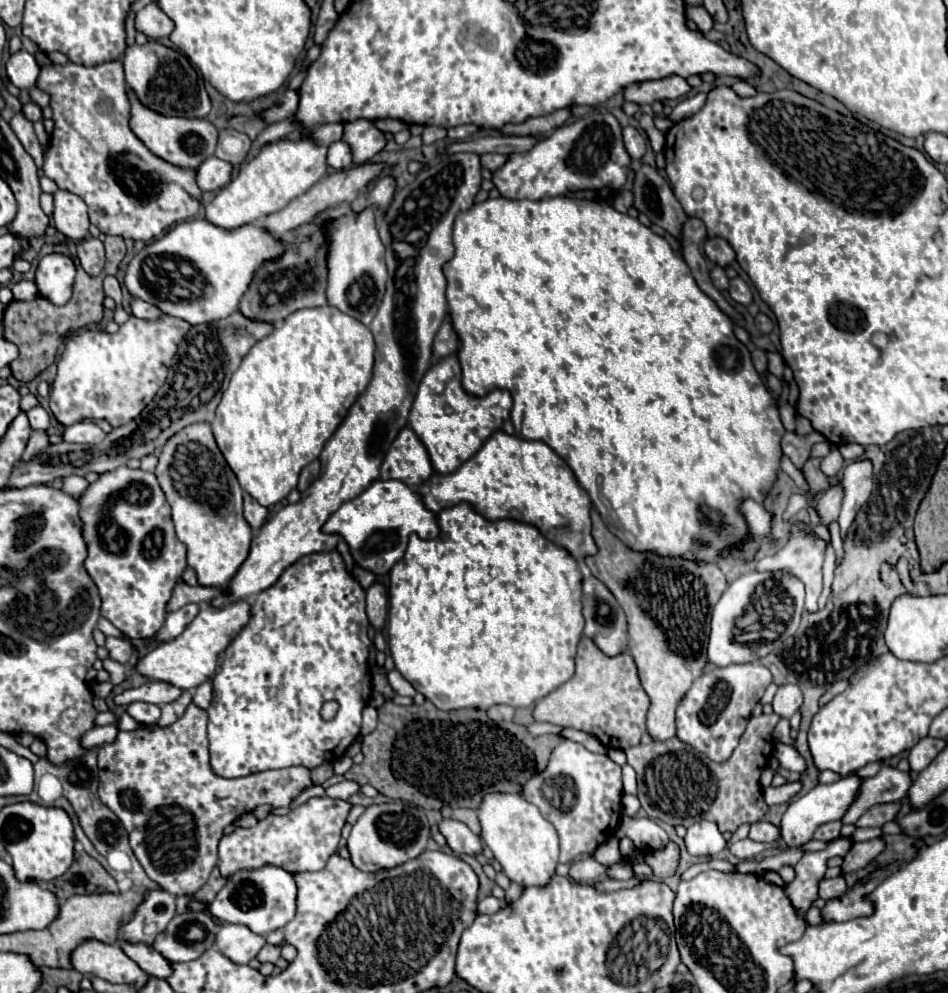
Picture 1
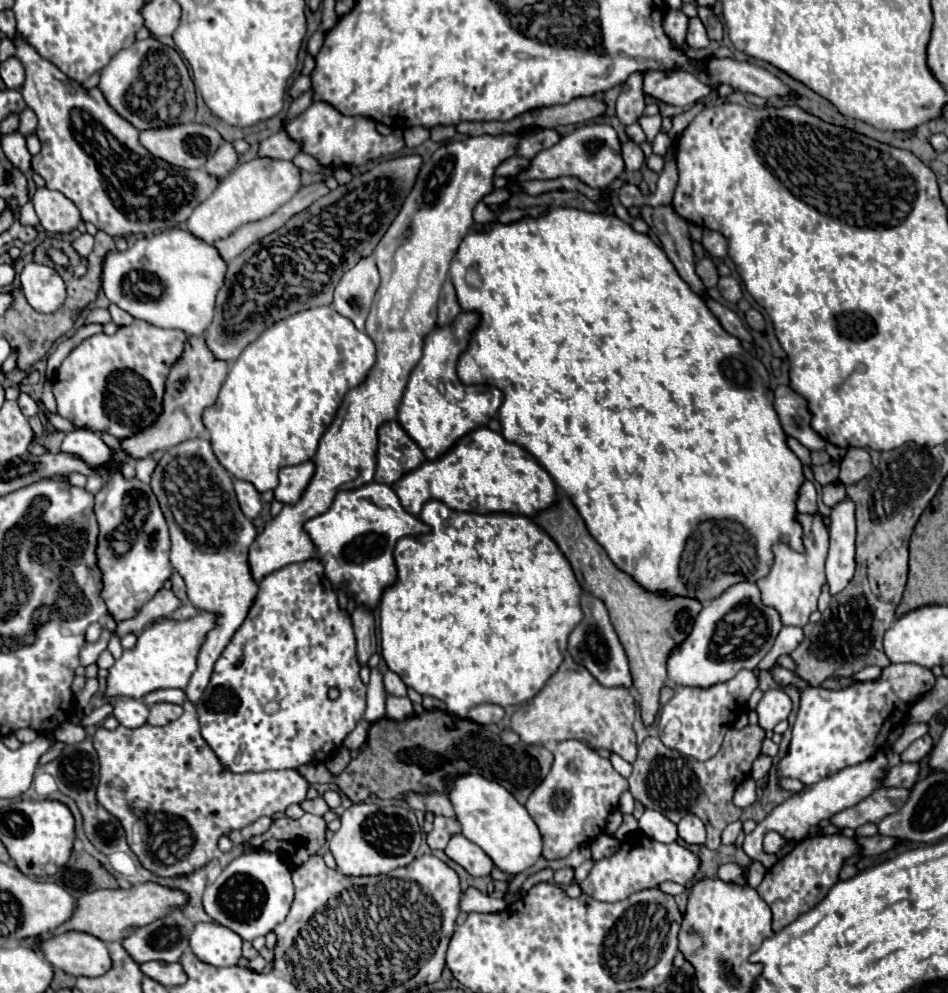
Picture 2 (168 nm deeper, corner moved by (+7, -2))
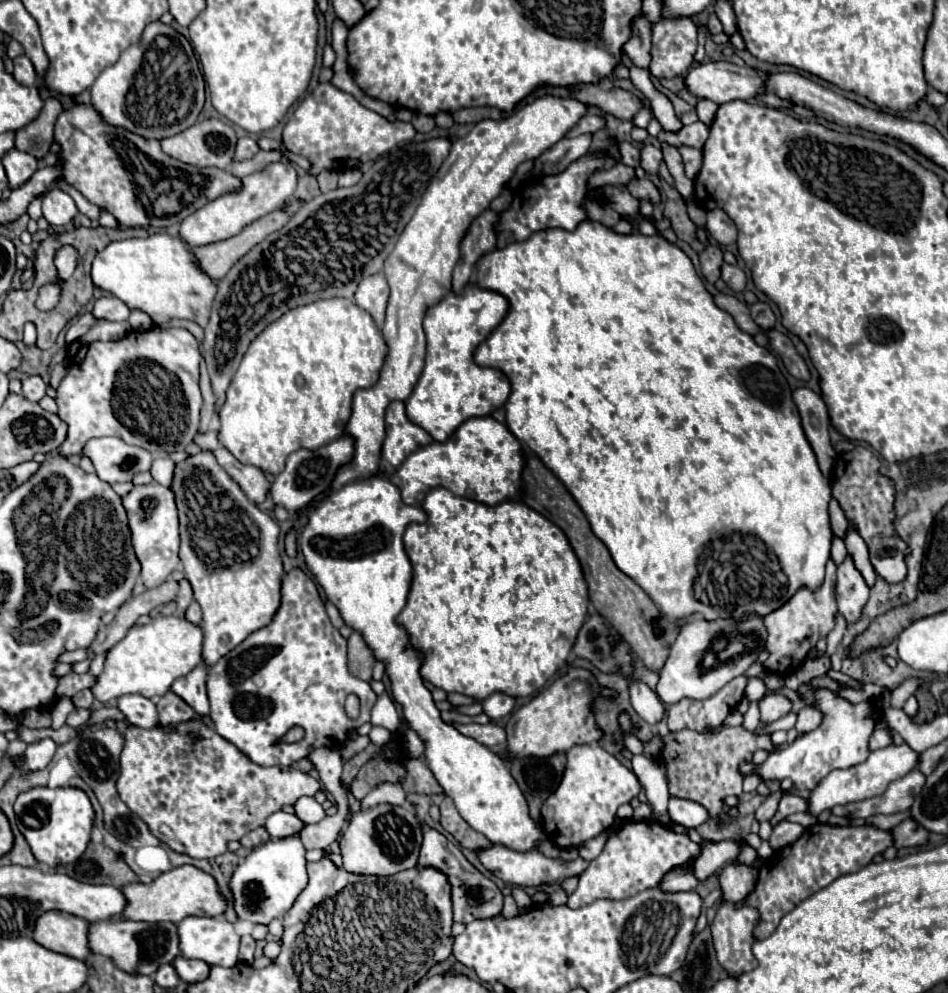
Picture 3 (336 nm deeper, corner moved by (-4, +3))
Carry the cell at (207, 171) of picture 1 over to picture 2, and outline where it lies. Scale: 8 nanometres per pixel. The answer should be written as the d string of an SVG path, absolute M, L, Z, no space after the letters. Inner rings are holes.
M222 142L218 152L214 152L214 156L210 156L210 160L206 162L204 170L214 176L214 178L224 178L230 174L230 170L236 166L238 156L234 152L234 148L228 142Z

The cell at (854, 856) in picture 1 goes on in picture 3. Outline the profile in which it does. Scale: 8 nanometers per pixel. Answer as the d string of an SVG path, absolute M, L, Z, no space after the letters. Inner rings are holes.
M905 819L891 833L893 833L897 849L901 849L901 847L919 847L919 845L929 843L929 831L925 827L921 827L915 819Z

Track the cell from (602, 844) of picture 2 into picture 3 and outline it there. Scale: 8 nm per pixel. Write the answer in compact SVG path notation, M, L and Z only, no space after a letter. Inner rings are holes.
M495 845L491 849L485 849L485 851L479 851L477 853L481 863L495 875L499 877L501 881L505 883L511 883L511 885L517 885L517 887L539 887L539 885L561 885L565 879L569 877L575 877L575 875L581 875L581 871L585 871L587 867L587 861L583 861L581 857L575 859L575 861L563 861L563 859L549 859L545 855L541 855L539 851L513 851L505 845Z

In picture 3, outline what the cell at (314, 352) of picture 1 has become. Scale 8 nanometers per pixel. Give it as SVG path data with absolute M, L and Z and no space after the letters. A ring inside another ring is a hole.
M333 297L333 299L321 299L321 301L315 301L315 303L309 303L309 305L301 305L301 307L295 307L295 309L289 309L287 313L283 313L279 319L275 319L273 323L269 323L249 345L229 389L227 389L227 401L225 405L221 407L221 431L219 431L219 441L223 447L227 447L241 463L245 465L255 465L259 467L261 471L267 471L267 473L281 473L283 467L285 467L285 459L289 453L297 451L297 449L317 449L325 443L331 443L335 441L337 437L343 435L345 431L345 425L351 417L351 401L353 401L353 393L357 389L369 389L373 387L373 383L379 379L379 371L383 367L383 361L385 361L385 355L387 355L387 345L381 337L381 331L379 327L373 323L373 317L363 311L355 301L351 299L341 299L341 297Z

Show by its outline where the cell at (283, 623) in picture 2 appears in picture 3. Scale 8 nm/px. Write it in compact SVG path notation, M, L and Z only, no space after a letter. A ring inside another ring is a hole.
M293 569L283 577L283 589L281 589L281 607L275 613L273 621L249 635L241 645L237 645L233 651L229 651L225 657L221 657L215 665L209 667L207 673L207 695L211 703L211 721L215 725L215 731L231 741L239 751L243 751L251 761L257 765L269 767L269 765L291 765L303 757L307 757L317 747L335 747L339 749L347 735L357 729L359 725L369 721L369 713L373 703L377 701L377 695L373 693L371 685L353 679L353 675L347 671L347 641L341 637L341 633L331 625L325 603L319 595L317 585L309 575L305 575L299 569ZM349 693L355 693L361 701L361 715L353 721L345 715L345 697ZM293 725L299 725L305 729L305 737L297 743L275 743L279 737L283 737Z

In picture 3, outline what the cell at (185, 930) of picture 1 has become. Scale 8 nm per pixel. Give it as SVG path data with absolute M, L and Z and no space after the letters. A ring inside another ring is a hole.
M125 917L97 921L97 923L89 923L87 947L91 955L103 955L111 959L113 965L125 973L153 977L161 965L171 963L179 955L177 925L175 923L143 923L143 921L131 921Z

